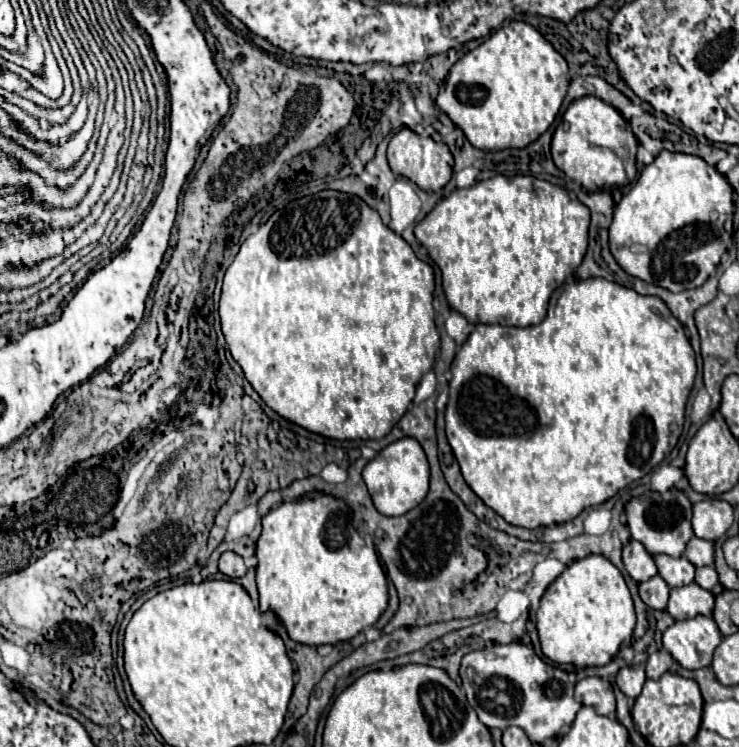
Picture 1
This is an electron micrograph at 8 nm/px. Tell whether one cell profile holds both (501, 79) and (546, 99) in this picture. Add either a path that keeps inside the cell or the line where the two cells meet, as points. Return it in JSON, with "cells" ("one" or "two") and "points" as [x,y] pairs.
{"cells":"one","points":[[512,96],[529,89],[537,83]]}

